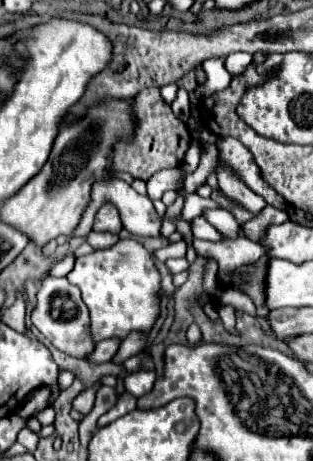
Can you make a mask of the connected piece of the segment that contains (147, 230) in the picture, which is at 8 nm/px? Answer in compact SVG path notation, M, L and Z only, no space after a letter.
M109 168L105 170L103 180L93 182L93 186L91 186L91 202L87 204L87 210L83 212L83 218L81 218L79 226L75 228L73 236L81 236L81 238L85 238L85 236L89 234L89 230L91 230L91 224L93 224L93 216L95 216L95 212L99 210L99 206L103 206L103 204L107 204L107 202L109 202L109 204L115 204L115 208L117 208L119 214L121 214L123 228L129 230L131 234L137 234L137 236L159 236L161 216L155 212L153 202L151 202L147 196L137 194L137 192L127 184L127 182L115 178L115 176L111 174Z

